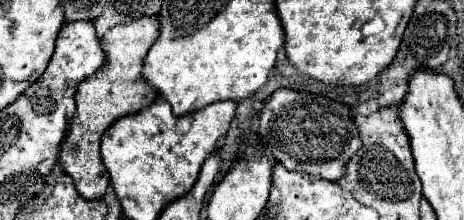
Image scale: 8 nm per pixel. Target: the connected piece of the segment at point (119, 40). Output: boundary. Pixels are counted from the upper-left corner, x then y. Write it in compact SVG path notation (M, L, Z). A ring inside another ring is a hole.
M141 17L137 21L111 27L111 31L107 31L101 39L105 63L77 87L75 95L77 111L69 123L65 141L61 145L59 163L63 171L73 179L73 185L83 199L99 201L103 199L109 187L109 173L99 155L99 141L105 129L113 125L119 117L143 111L157 99L155 91L151 91L151 87L141 77L143 59L149 47L155 43L157 35L159 35L157 17Z

